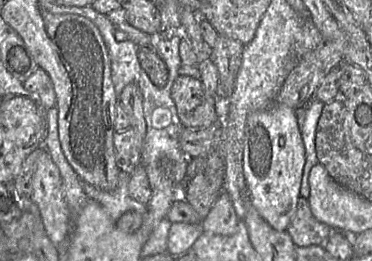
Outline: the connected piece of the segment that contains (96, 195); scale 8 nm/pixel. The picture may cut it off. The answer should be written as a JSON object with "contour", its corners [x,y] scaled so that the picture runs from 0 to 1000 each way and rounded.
{"contour":[[[323,655],[315,716],[298,736],[277,732],[239,705],[223,705],[223,732],[234,766],[253,766],[269,778],[306,851],[349,805],[363,805],[390,824],[395,782],[363,770],[347,743],[349,678],[349,667]]]}

